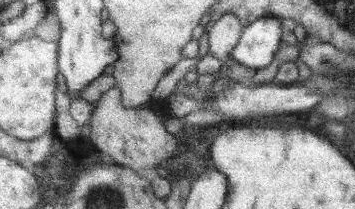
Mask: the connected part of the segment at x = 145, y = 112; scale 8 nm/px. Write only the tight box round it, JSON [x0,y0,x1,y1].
[90,86,178,172]

